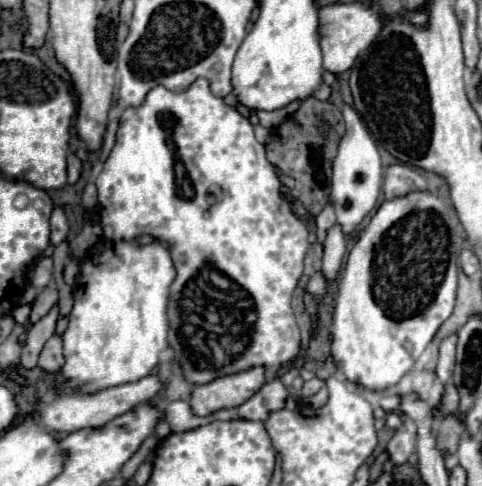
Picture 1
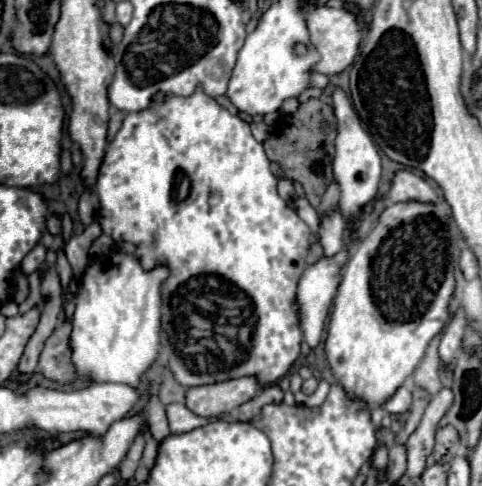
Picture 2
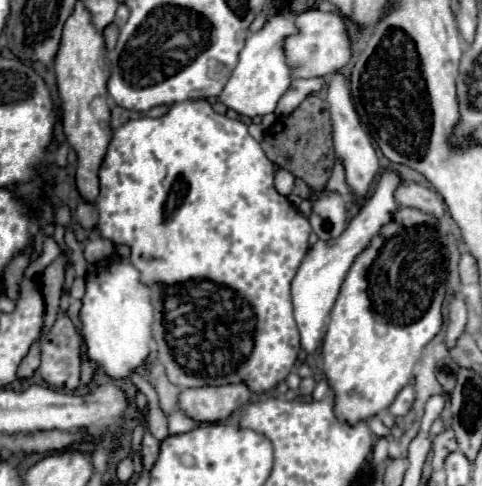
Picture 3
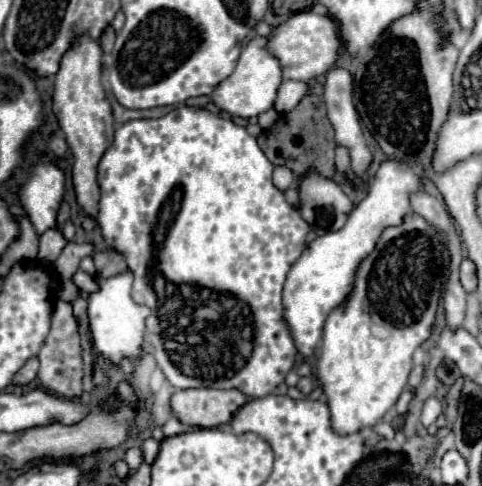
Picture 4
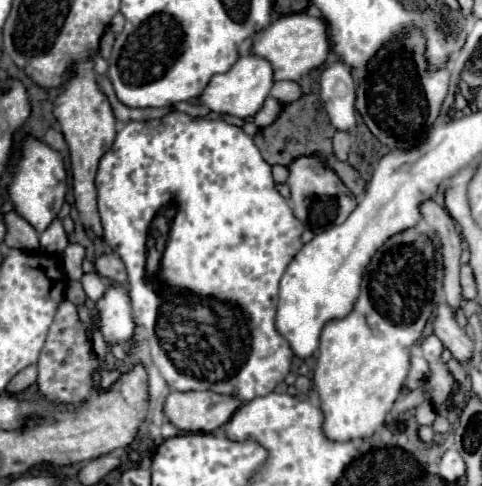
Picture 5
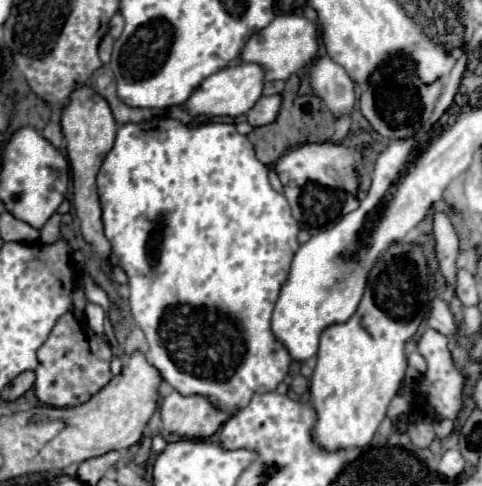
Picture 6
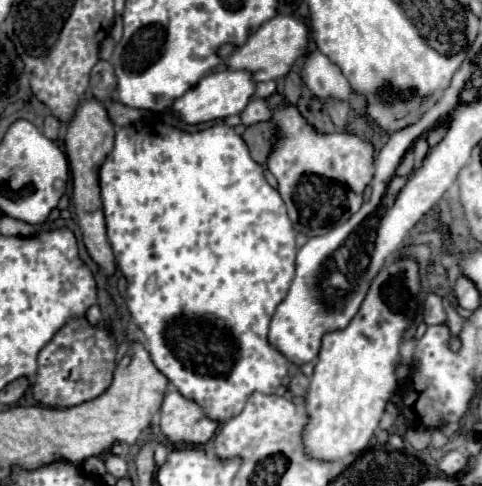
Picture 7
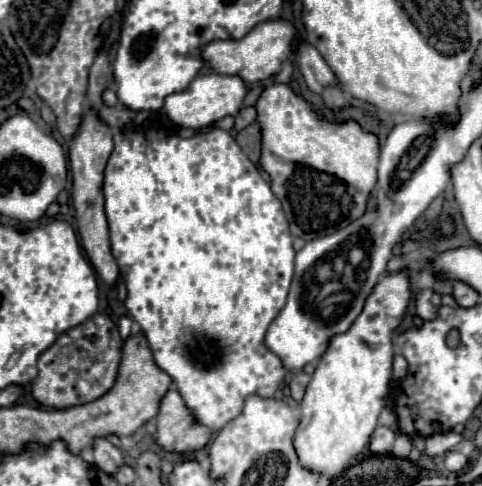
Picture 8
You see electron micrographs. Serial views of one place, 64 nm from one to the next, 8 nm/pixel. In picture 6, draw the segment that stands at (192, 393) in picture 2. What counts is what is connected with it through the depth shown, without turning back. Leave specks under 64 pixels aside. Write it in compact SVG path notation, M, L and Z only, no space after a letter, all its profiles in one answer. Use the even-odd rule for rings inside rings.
M176 390L162 400L160 412L164 428L182 438L208 438L230 418L206 396L182 396Z

